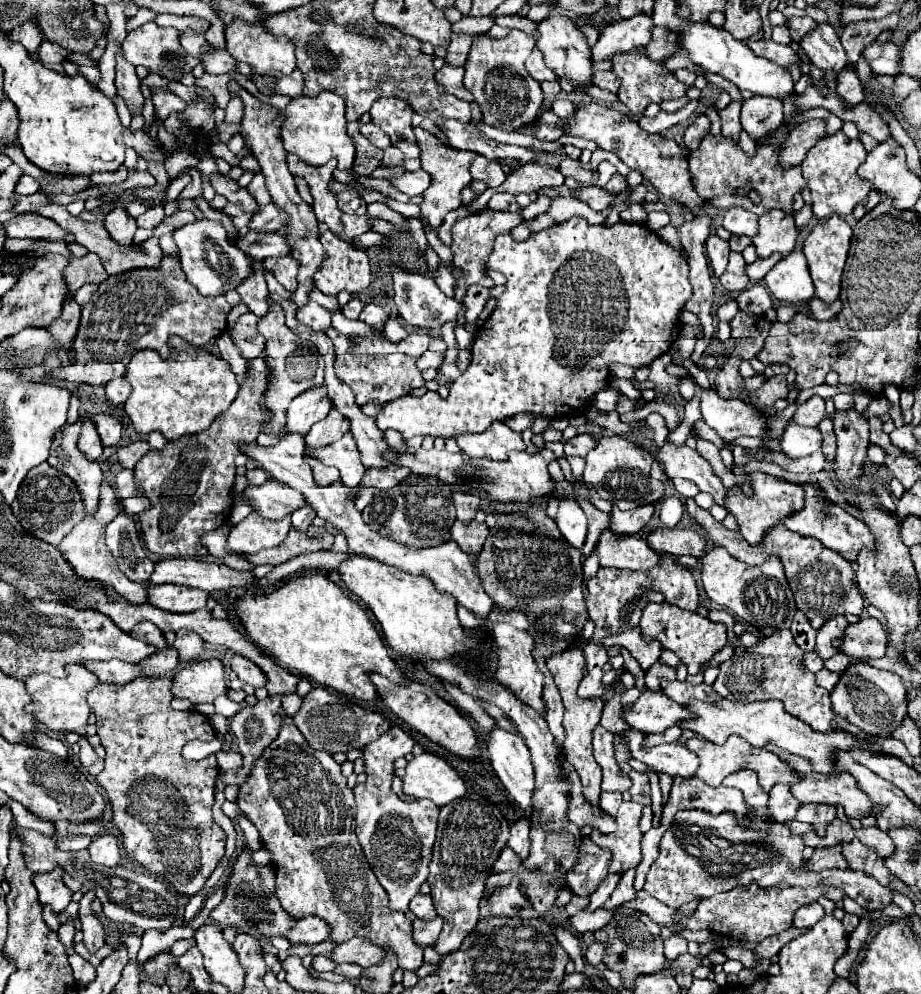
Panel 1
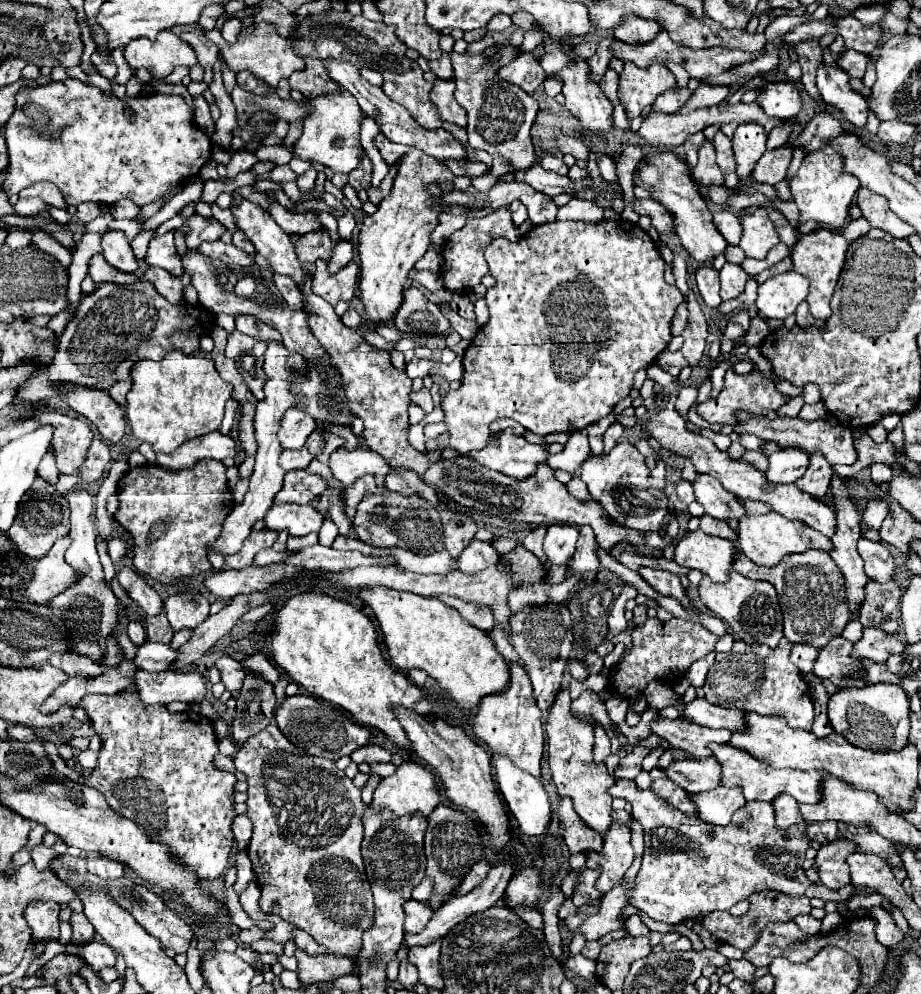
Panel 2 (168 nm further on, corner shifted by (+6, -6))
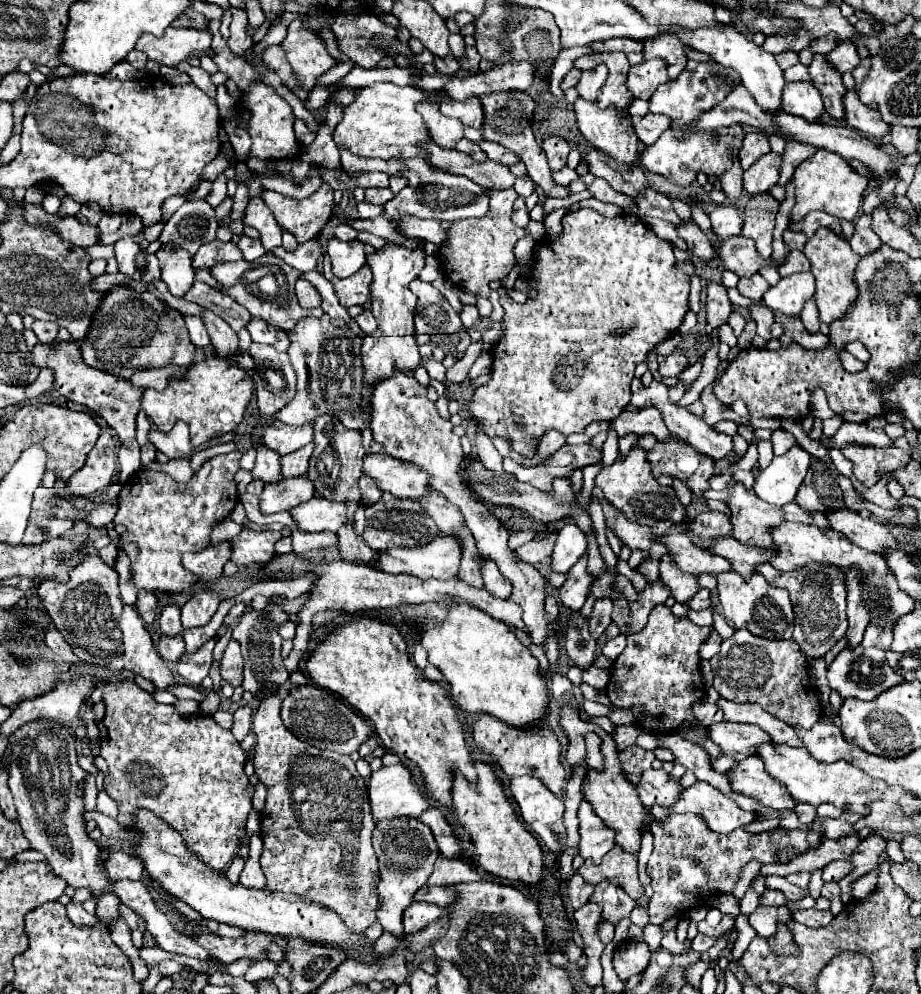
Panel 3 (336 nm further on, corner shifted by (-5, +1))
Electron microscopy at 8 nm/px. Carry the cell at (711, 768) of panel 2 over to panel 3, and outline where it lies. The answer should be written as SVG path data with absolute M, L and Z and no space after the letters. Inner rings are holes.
M747 757L747 761L739 761L739 765L733 767L729 773L731 773L729 781L733 785L733 791L753 797L771 809L795 807L795 799L791 797L791 793L787 793L787 789L779 781L775 781L767 773L763 759Z

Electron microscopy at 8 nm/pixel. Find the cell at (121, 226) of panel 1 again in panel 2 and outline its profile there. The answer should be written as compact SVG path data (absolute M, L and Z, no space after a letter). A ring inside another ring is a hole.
M108 230L102 236L102 254L106 258L106 262L122 272L136 272L138 264L134 258L134 252L128 244L128 240L124 238L122 230Z

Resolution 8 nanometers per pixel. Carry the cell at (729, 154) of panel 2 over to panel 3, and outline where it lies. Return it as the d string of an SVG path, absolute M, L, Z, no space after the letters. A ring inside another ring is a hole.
M735 157L735 165L731 167L731 171L727 171L727 173L723 173L723 177L719 177L721 189L727 195L727 205L735 205L737 199L741 197L741 191L743 191L741 175L743 175L743 169L737 165L737 157Z

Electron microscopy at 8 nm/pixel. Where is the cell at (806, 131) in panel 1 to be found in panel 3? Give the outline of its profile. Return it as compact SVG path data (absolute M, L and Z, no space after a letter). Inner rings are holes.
M767 153L751 169L743 173L743 189L751 195L767 193L779 179L779 161L781 155Z

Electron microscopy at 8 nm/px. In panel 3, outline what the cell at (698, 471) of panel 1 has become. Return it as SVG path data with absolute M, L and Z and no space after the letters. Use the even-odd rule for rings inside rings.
M735 485L731 489L729 499L731 509L731 523L733 523L733 537L739 543L775 549L771 531L779 527L783 519L783 511L779 507L767 505L759 497L755 497L753 489L745 489L743 485Z

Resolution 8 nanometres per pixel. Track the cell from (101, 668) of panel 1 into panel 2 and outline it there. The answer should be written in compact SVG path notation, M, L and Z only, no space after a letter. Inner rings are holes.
M52 654L50 664L64 670L68 676L98 676L102 672L100 664L78 654Z

